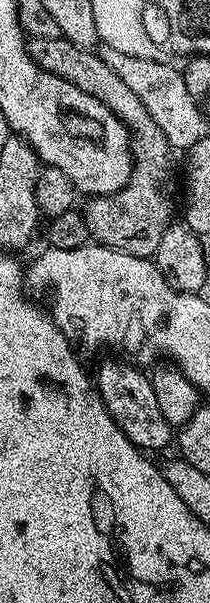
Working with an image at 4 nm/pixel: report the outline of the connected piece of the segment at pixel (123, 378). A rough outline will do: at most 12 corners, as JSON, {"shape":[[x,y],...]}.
{"shape":[[132,365],[94,375],[118,429],[145,453],[174,429],[162,417],[151,378]]}

